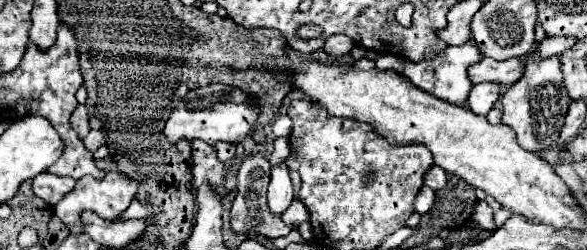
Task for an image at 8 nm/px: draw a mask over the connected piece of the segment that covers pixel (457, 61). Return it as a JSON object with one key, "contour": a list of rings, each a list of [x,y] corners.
{"contour":[[[465,43],[459,47],[447,47],[443,49],[437,57],[429,59],[429,61],[421,61],[421,63],[411,63],[411,61],[403,61],[401,57],[395,57],[391,53],[379,55],[377,57],[377,69],[395,69],[397,73],[405,75],[407,79],[411,79],[411,83],[415,83],[419,89],[447,101],[447,103],[457,103],[457,105],[467,105],[469,99],[469,91],[471,91],[471,79],[467,75],[467,67],[477,63],[481,59],[481,53],[475,45]]]}

